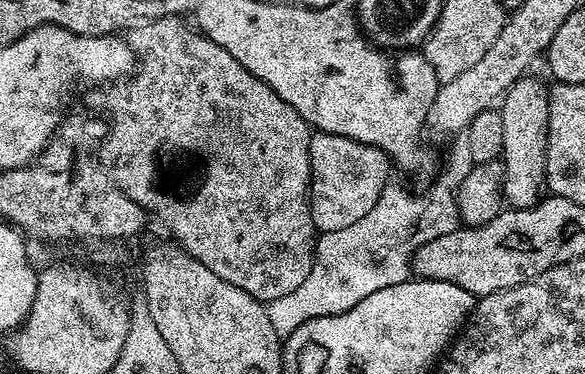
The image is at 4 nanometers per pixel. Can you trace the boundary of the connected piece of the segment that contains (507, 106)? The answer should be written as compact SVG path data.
M523 77L515 81L515 85L511 85L511 89L499 104L503 117L503 162L505 164L503 199L513 209L535 206L546 190L549 87L541 84L537 79L529 78Z

